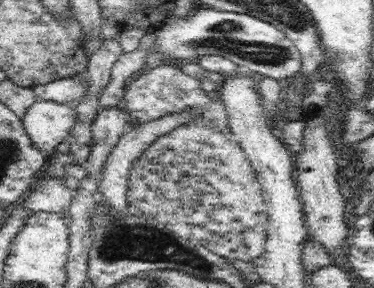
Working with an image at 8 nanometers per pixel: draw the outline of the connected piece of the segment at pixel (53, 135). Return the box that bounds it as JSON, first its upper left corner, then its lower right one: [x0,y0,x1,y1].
[22,98,76,158]

